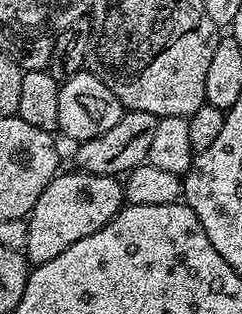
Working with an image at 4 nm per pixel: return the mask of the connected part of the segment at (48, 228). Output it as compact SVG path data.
M58 172L53 181L43 187L43 195L39 195L35 207L29 212L23 252L34 266L55 259L55 255L63 255L71 243L87 239L87 235L95 235L95 231L111 223L111 219L123 207L125 190L116 176L76 172Z

